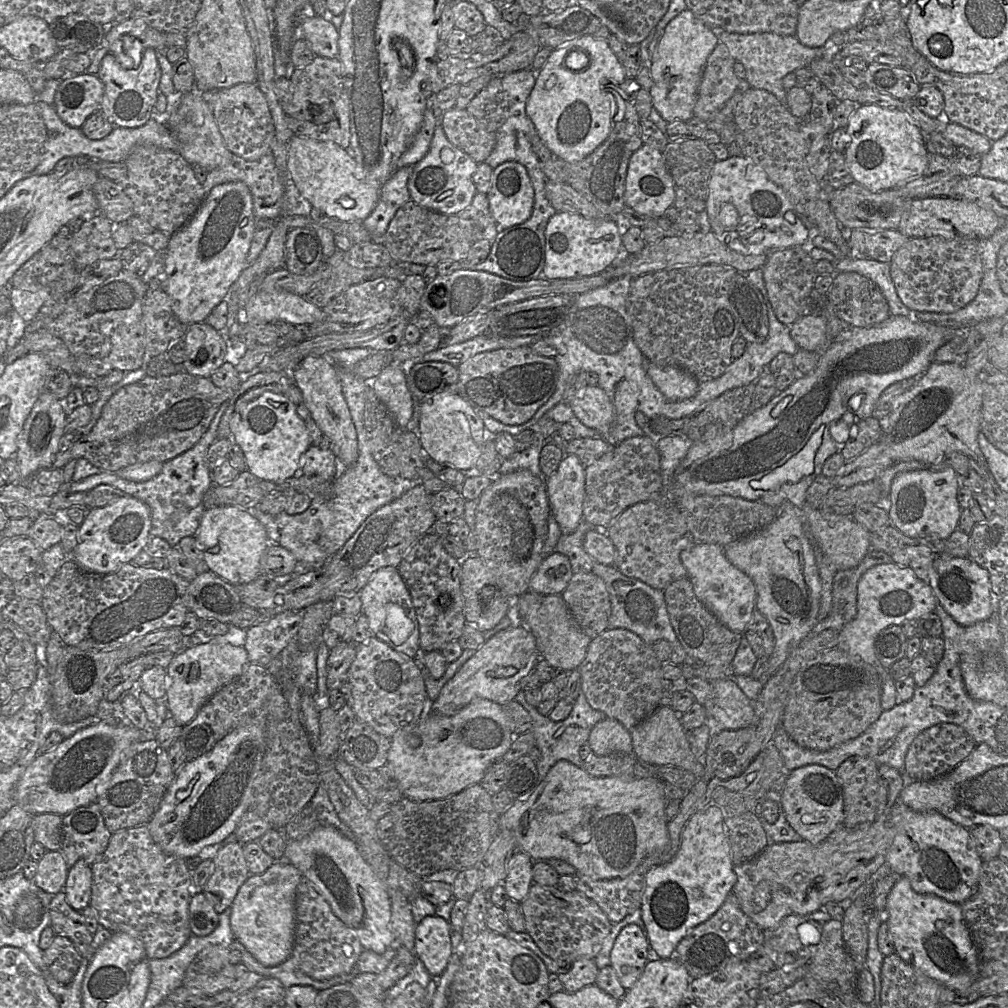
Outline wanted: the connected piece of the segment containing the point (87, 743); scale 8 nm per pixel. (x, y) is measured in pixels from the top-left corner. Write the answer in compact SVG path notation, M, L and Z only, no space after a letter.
M100 721L80 729L55 748L35 758L16 785L14 802L33 814L55 813L61 816L67 815L78 807L96 802L107 789L107 783L118 768L123 752L141 739L141 730L133 725L112 725Z

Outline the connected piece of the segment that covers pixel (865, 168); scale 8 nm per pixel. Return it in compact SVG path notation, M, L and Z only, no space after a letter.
M858 105L849 119L846 131L851 138L844 151L847 168L854 182L872 192L898 188L920 177L928 166L925 136L900 108Z

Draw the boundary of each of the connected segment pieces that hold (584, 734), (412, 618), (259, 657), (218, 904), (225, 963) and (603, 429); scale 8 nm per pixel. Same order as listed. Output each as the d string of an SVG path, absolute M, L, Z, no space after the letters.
M519 691L514 700L524 707L532 719L531 732L540 751L540 759L536 762L540 781L560 760L567 760L575 766L583 768L584 761L579 755L580 747L588 742L592 728L607 717L603 712L595 710L589 705L582 691L580 691L569 716L560 722L554 722L548 716L541 715L535 707L526 701L524 691Z
M387 566L377 570L359 591L362 614L369 622L373 636L395 651L414 658L419 649L419 626L410 592L397 567Z
M304 609L283 612L249 627L243 646L247 651L249 663L267 668L297 635L303 621L303 613Z
M239 841L221 847L214 859L214 872L202 888L214 910L221 914L231 907L242 884L250 876Z
M209 946L200 951L187 967L183 986L210 996L227 990L236 979L229 961L230 948Z
M587 385L569 405L580 422L596 430L600 437L609 432L615 421L615 408L609 396L599 386Z

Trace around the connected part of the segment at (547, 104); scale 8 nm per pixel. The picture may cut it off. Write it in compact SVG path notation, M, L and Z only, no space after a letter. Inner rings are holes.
M591 35L582 36L552 50L545 65L536 73L536 82L526 103L526 114L541 140L555 157L568 163L581 161L601 145L613 129L616 101L607 83L616 83L620 88L619 85L626 78L623 66L606 39L597 39ZM576 50L586 52L590 58L589 66L584 70L573 70L567 64L567 57Z

